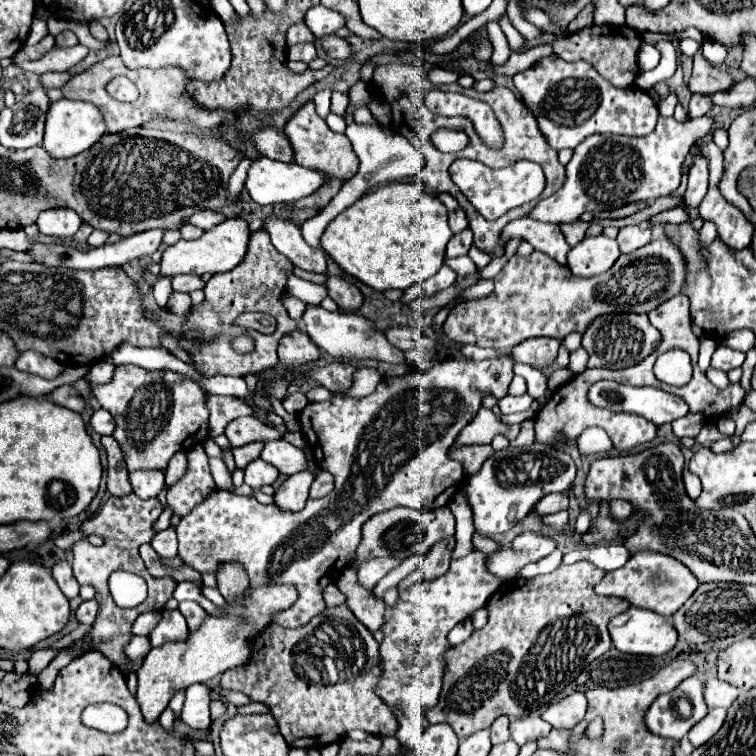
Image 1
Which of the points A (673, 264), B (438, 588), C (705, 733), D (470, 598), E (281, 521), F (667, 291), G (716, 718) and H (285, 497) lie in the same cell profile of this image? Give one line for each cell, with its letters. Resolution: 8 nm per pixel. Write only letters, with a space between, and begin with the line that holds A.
A F
B D
C G
E
H

